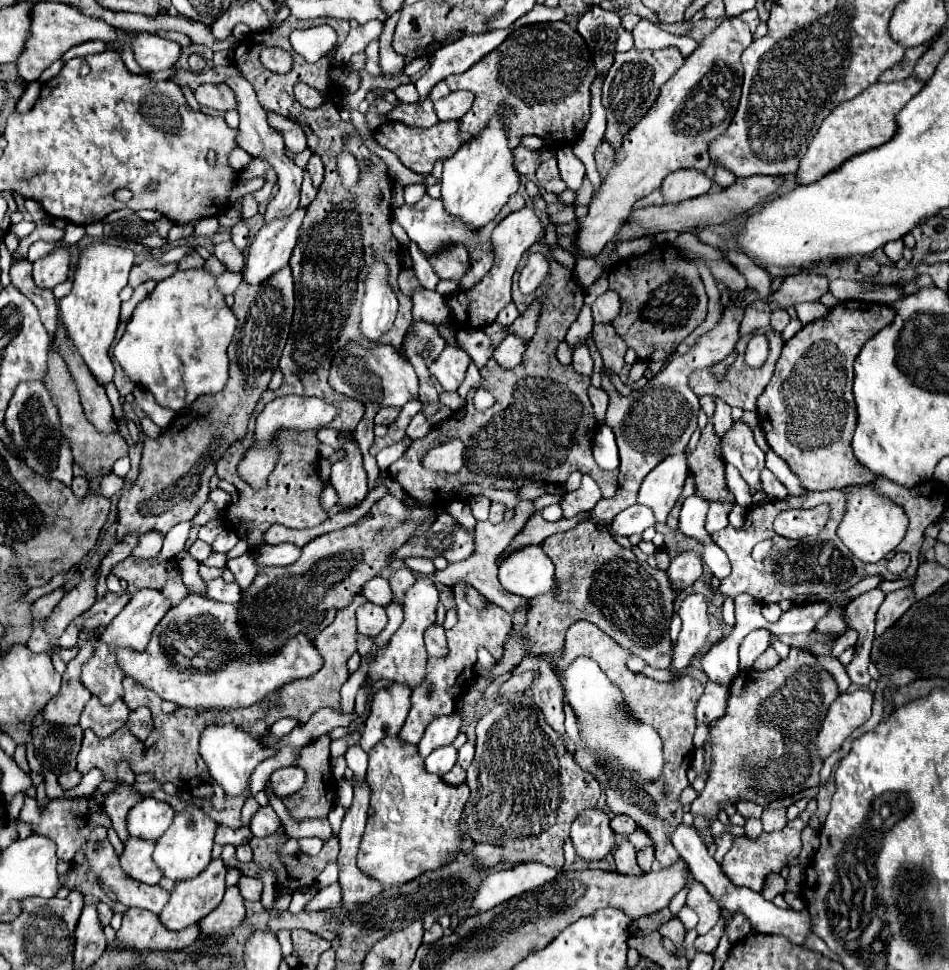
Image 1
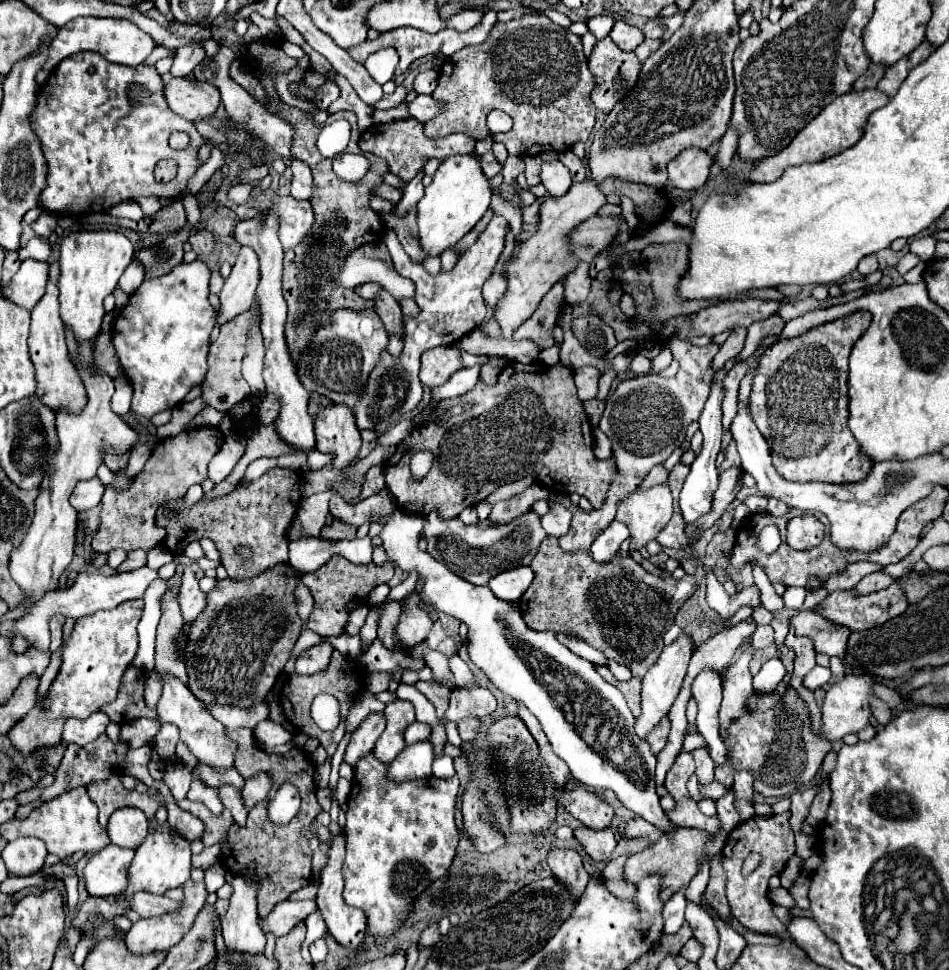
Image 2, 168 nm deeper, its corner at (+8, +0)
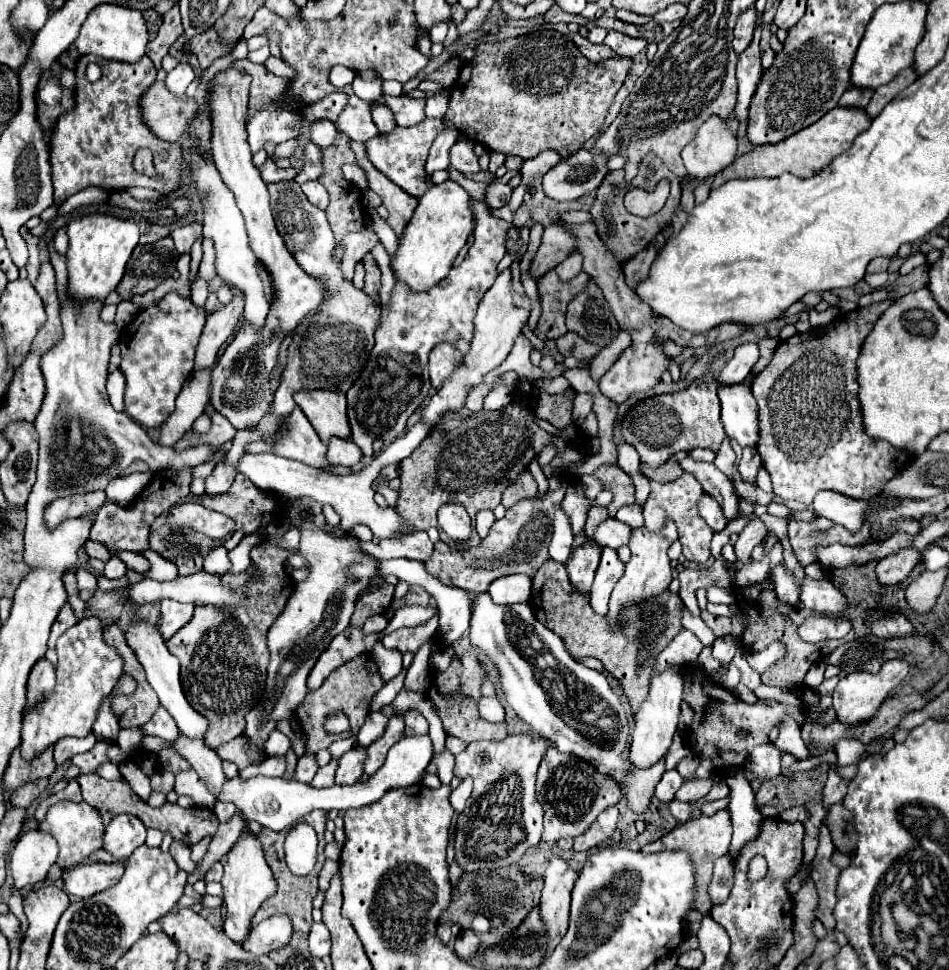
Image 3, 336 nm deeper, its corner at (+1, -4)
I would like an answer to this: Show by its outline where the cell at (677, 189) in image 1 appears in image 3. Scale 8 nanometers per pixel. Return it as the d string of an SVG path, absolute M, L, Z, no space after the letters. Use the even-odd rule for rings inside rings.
M711 115L699 127L695 139L681 151L681 157L689 175L707 179L725 169L735 159L735 151L737 137L723 119Z

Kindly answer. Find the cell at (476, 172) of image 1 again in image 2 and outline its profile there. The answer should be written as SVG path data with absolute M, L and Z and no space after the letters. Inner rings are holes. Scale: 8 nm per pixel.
M476 153L452 155L452 159L444 159L436 169L432 183L426 187L424 199L420 199L418 205L418 233L424 251L436 257L450 249L482 219L490 207L490 199L492 187L480 167L480 157Z

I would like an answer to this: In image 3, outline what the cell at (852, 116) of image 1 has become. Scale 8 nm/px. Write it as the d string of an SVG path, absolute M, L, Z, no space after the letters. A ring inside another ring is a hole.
M835 107L829 113L825 113L817 123L809 125L807 129L783 139L783 143L773 145L759 145L753 147L749 153L737 157L729 167L719 171L715 175L713 187L719 187L721 183L729 179L747 179L747 177L779 177L781 173L797 175L799 179L813 177L823 167L827 167L837 155L847 151L855 137L863 133L871 125L871 119L867 119L865 109L847 109L847 107Z

